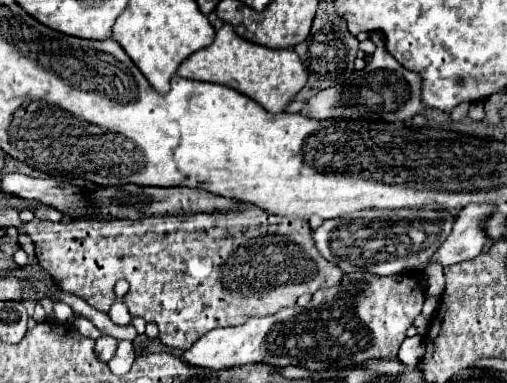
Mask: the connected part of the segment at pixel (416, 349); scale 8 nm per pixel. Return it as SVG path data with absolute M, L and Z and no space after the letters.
M423 336L407 338L399 348L399 360L407 366L417 366L423 356Z

